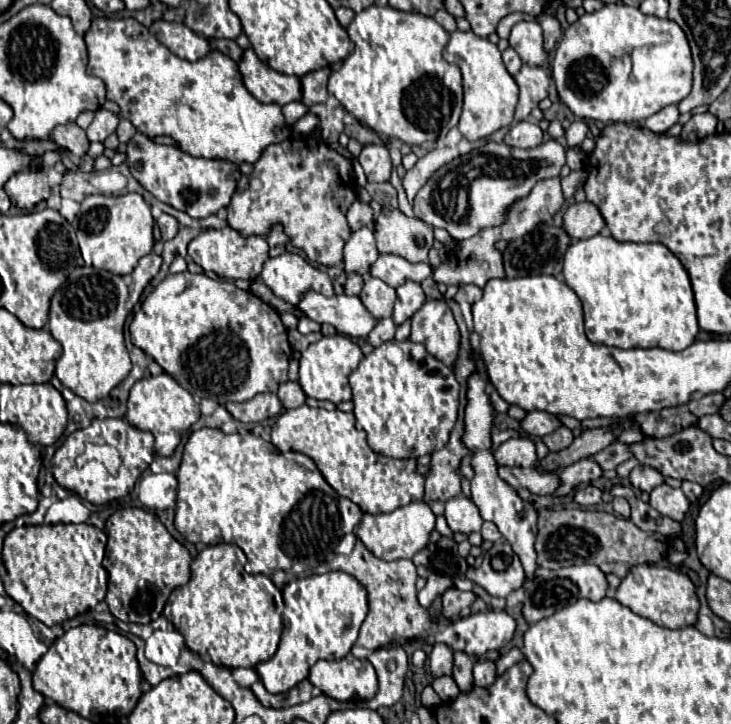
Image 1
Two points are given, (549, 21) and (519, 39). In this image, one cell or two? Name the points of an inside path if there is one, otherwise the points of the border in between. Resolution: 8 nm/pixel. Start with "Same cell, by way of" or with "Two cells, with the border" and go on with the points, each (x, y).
Two cells, with the border (536, 19), (536, 21), (541, 25), (544, 40), (543, 46), (545, 52), (548, 54)

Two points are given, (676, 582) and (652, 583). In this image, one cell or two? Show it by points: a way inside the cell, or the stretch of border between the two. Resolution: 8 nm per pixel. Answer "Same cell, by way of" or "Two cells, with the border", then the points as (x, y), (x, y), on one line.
Same cell, by way of (668, 594)

